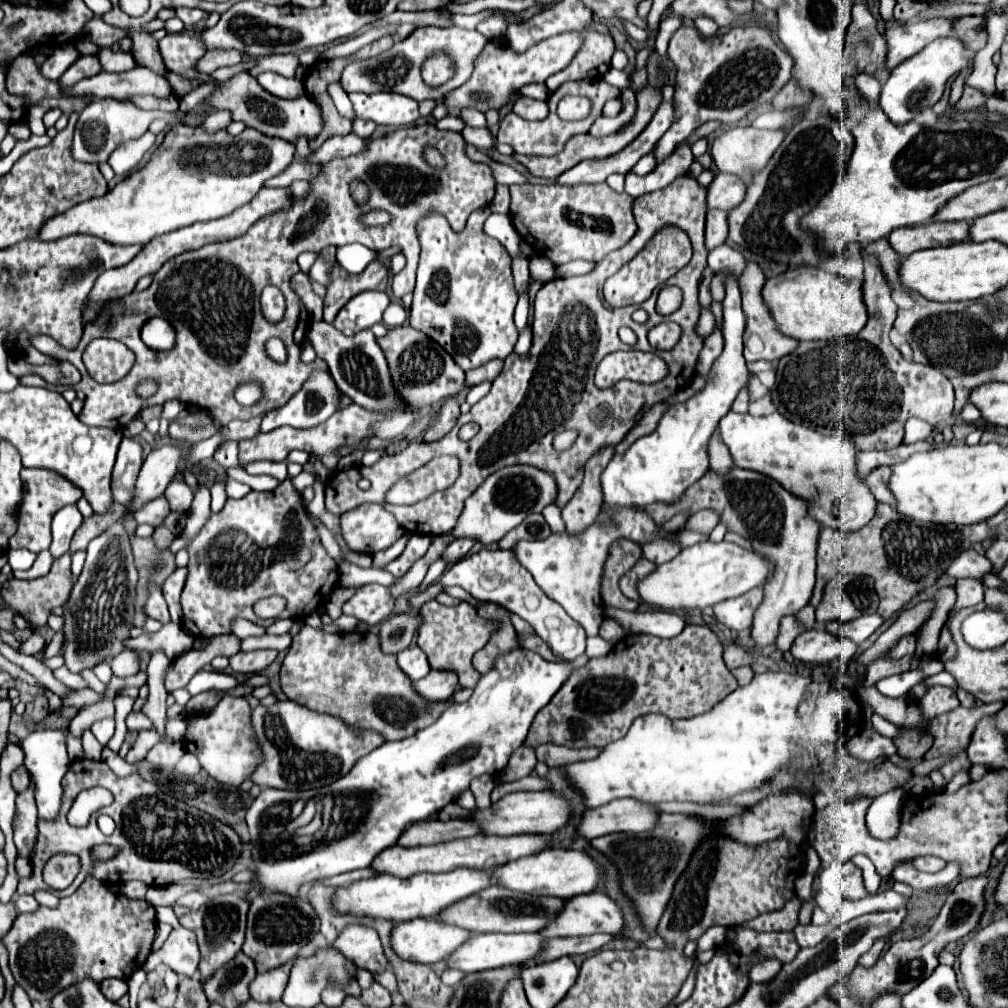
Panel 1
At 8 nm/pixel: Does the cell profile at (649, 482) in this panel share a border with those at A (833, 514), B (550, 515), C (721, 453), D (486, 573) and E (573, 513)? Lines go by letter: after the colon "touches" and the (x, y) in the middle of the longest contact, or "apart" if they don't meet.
A: touches (722, 417)
B: touches (558, 533)
C: touches (707, 447)
D: touches (545, 592)
E: touches (600, 479)

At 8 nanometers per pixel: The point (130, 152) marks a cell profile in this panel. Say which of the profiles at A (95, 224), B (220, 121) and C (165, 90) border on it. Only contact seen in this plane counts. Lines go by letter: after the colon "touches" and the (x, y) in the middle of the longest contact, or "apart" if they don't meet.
A: touches (131, 171)
B: apart
C: apart

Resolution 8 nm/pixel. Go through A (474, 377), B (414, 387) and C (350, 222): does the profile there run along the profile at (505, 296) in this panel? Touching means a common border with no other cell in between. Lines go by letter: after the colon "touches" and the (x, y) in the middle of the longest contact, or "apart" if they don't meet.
A: touches (484, 364)
B: touches (438, 344)
C: touches (419, 241)

